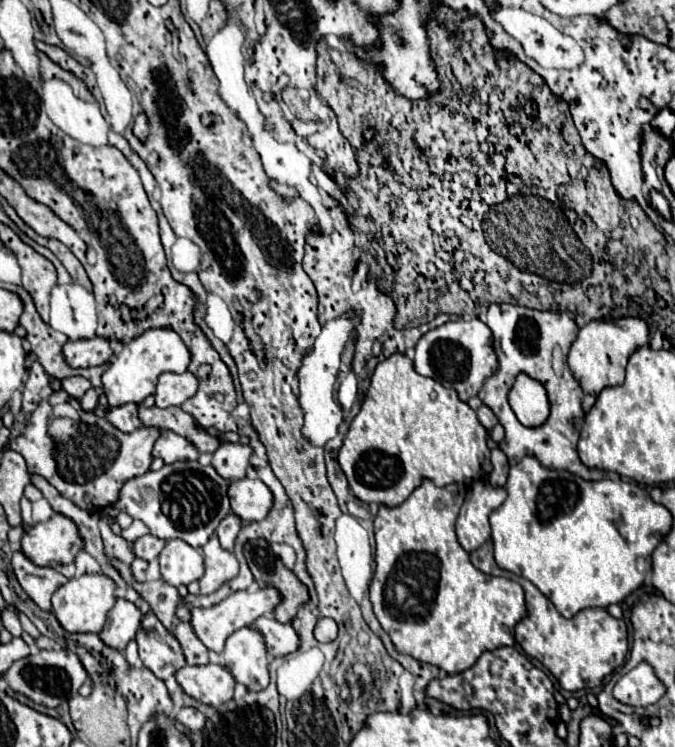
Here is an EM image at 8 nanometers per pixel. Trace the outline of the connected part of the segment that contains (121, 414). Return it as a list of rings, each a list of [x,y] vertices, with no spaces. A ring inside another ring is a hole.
[[[135,403],[121,405],[121,407],[111,407],[109,413],[107,413],[107,421],[113,423],[123,433],[133,433],[133,431],[137,431],[137,427],[141,427]]]

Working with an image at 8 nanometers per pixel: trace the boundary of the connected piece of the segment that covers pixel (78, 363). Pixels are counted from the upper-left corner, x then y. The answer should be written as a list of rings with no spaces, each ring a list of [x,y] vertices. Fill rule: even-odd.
[[[101,337],[93,339],[79,339],[79,341],[67,341],[63,345],[63,355],[69,367],[79,369],[79,367],[99,367],[105,365],[111,359],[111,349],[109,341]]]

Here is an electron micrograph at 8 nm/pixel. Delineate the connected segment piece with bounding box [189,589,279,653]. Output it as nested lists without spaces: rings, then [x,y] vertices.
[[[253,589],[253,591],[237,591],[233,595],[229,595],[227,599],[223,599],[221,603],[213,605],[213,607],[189,607],[191,613],[191,627],[197,635],[197,639],[213,653],[221,653],[225,639],[235,633],[241,627],[251,625],[257,617],[271,613],[275,609],[275,605],[279,603],[279,593],[277,589]]]

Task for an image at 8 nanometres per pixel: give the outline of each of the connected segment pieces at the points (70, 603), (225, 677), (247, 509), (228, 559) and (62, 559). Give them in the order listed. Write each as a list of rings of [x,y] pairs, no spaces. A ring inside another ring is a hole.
[[[105,575],[73,577],[53,593],[53,615],[69,633],[101,633],[107,613],[115,603],[115,583]]]
[[[185,665],[175,673],[175,679],[189,697],[203,705],[219,707],[233,697],[235,679],[223,665]]]
[[[237,479],[229,485],[231,511],[243,521],[259,521],[273,505],[273,495],[259,479]]]
[[[211,535],[207,545],[203,547],[203,557],[205,557],[205,575],[199,579],[201,595],[209,595],[217,591],[223,583],[231,581],[239,571],[239,563],[235,555],[219,545],[217,535]]]
[[[55,513],[45,523],[35,523],[25,529],[21,539],[21,551],[39,567],[59,569],[61,565],[73,563],[83,541],[71,519]]]

